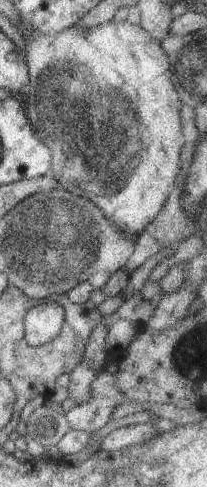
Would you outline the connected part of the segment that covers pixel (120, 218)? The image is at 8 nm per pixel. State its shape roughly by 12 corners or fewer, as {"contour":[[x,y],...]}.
{"contour":[[20,17],[50,175],[135,238],[179,168],[182,100],[127,20]]}

